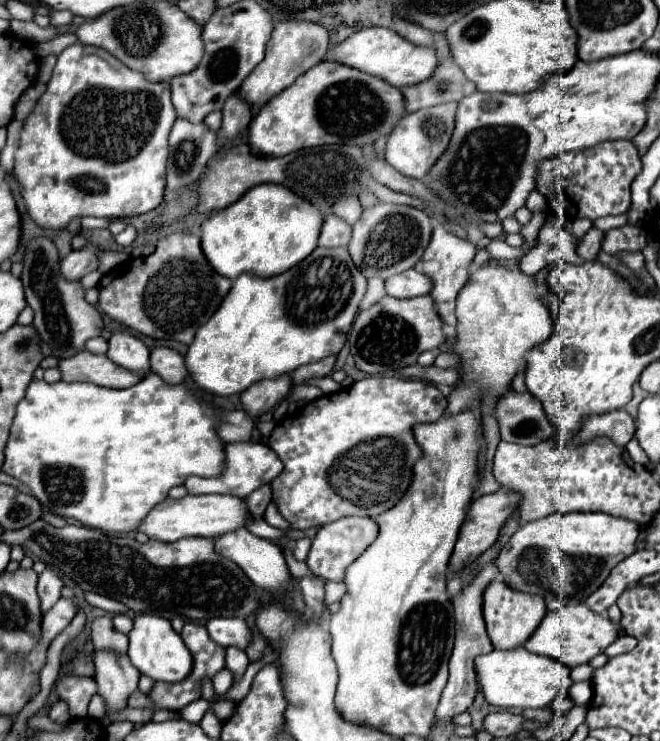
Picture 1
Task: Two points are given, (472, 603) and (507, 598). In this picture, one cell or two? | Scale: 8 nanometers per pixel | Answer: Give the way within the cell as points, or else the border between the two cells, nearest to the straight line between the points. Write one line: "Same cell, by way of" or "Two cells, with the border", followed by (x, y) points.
Two cells, with the border (495, 649), (485, 627), (482, 602), (486, 586), (492, 580), (499, 577)

